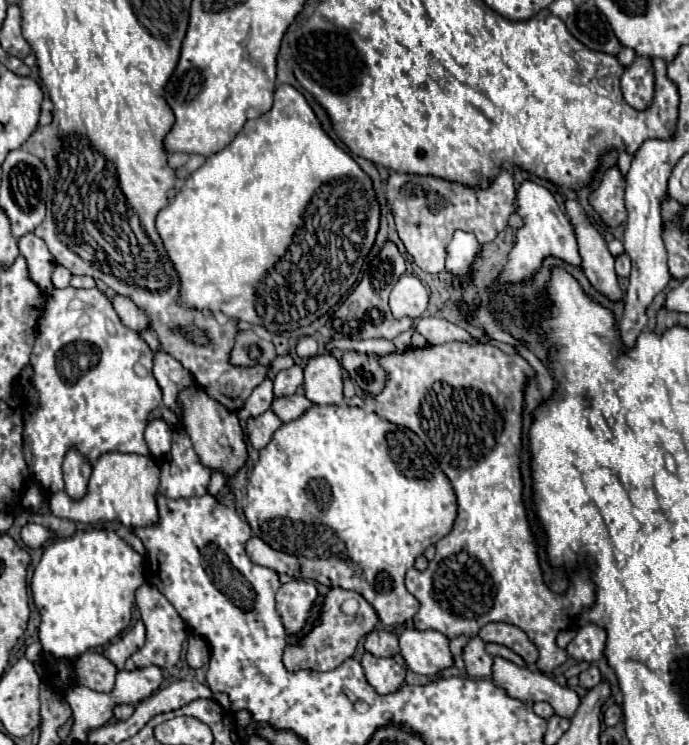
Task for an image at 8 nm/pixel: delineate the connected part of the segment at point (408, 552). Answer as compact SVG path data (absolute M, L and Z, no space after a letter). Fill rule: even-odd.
M314 404L298 420L282 424L278 428L278 432L274 432L270 444L260 450L260 458L248 476L244 516L252 528L254 536L262 538L274 550L288 552L288 554L294 554L298 558L300 578L310 578L310 580L316 580L316 582L326 584L326 586L340 586L346 590L360 592L376 608L380 622L386 626L394 626L394 624L406 624L420 608L418 600L412 594L408 594L408 590L404 588L404 574L408 568L414 566L414 560L420 554L424 554L424 550L430 544L436 544L442 536L446 536L450 532L454 518L456 518L456 496L454 496L454 490L452 490L448 478L438 468L436 460L430 456L430 452L426 450L426 446L422 444L422 440L414 432L402 430L396 424L390 424L388 420L380 420L374 412L366 412L362 408Z

